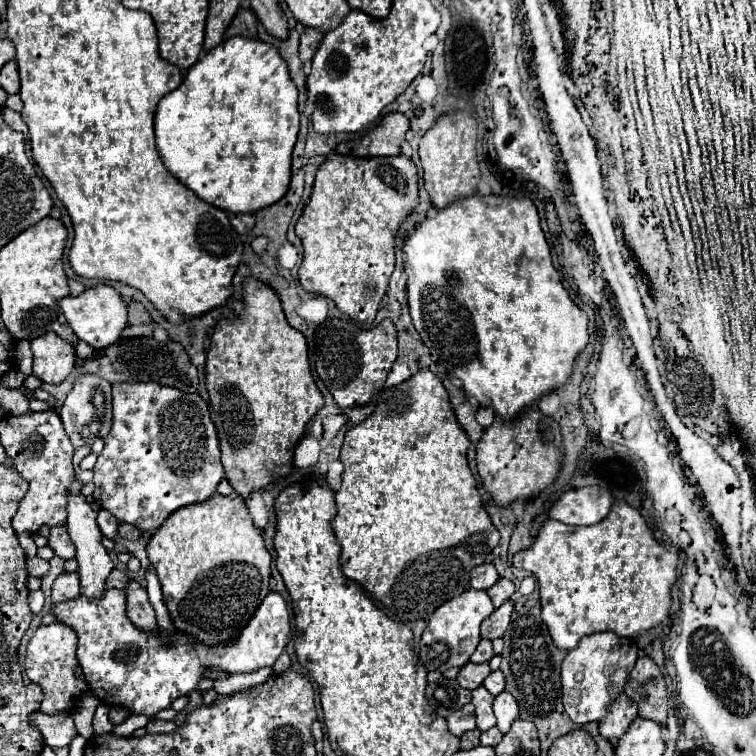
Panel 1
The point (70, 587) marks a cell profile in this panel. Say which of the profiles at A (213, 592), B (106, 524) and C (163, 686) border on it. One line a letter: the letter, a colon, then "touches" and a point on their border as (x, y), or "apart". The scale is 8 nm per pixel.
A: apart
B: apart
C: touches (66, 601)

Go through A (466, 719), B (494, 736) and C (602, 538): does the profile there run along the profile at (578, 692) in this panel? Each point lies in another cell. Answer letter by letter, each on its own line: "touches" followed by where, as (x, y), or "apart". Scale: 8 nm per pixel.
A: apart
B: apart
C: touches (599, 632)

